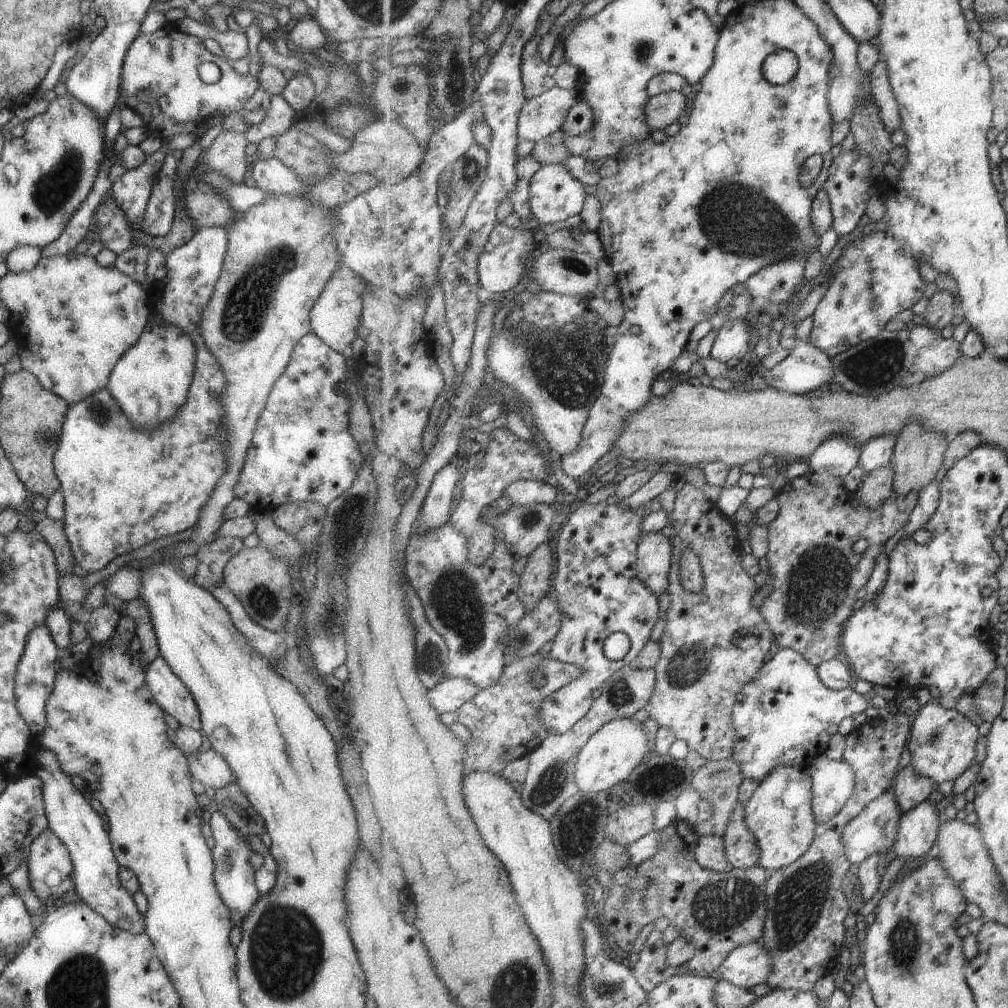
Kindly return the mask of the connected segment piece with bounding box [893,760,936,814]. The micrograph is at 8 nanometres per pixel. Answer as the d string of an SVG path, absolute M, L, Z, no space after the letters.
M906 760L901 764L893 786L904 814L925 800L936 796L933 792L935 788L933 779L925 775L918 775L914 766L909 765Z

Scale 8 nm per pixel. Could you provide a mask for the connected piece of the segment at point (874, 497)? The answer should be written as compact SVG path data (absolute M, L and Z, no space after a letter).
M891 464L870 472L863 478L856 499L870 509L878 509L894 491L895 469Z

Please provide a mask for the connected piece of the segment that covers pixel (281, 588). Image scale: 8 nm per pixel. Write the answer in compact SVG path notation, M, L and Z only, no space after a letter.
M242 546L239 552L228 558L222 570L221 588L227 588L242 604L249 618L260 627L273 633L283 631L292 595L289 572L285 564L259 547Z

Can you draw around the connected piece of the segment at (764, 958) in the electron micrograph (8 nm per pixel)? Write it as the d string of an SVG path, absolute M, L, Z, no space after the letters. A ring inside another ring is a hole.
M762 942L739 946L727 957L718 970L718 977L751 990L768 982L774 969L772 954Z

